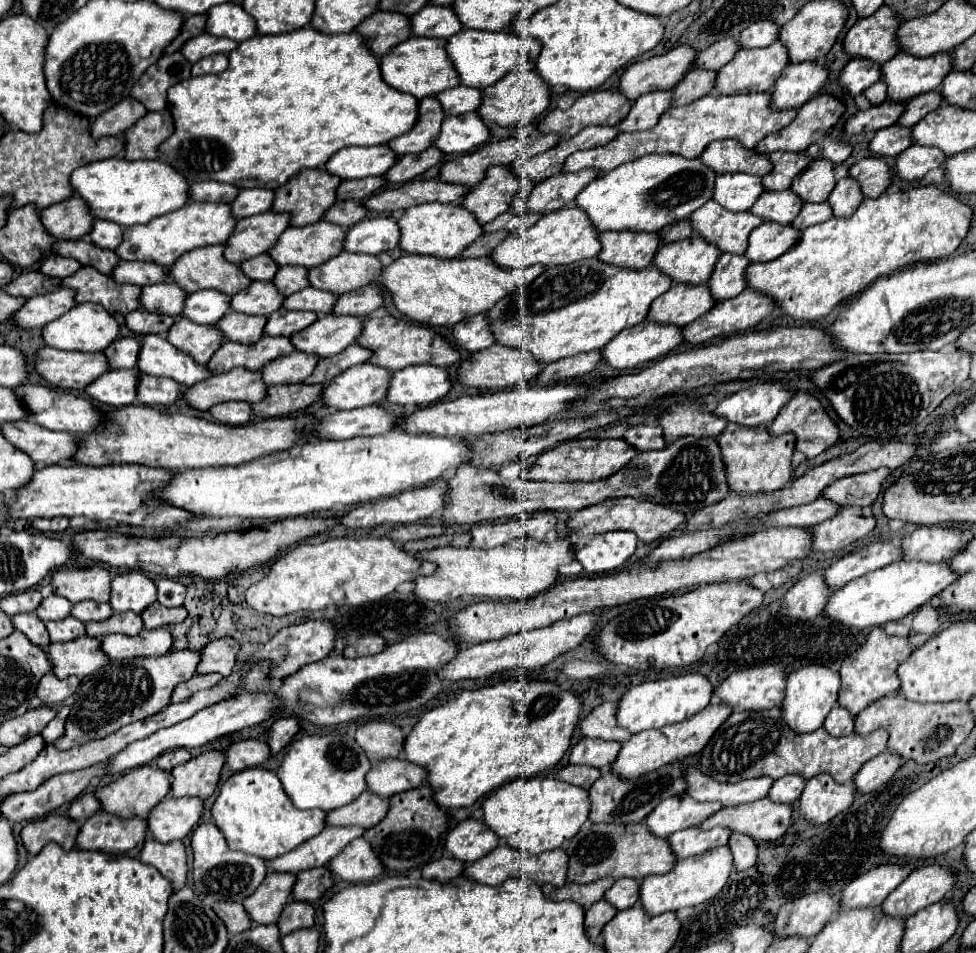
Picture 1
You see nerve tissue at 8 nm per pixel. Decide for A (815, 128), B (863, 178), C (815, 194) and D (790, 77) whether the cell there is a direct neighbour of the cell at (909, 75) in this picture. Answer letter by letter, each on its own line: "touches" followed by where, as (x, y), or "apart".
A: apart
B: apart
C: apart
D: apart

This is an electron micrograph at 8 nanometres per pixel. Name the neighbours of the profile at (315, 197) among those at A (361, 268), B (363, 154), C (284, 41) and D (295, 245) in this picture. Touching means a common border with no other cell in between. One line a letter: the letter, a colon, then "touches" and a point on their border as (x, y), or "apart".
A: apart
B: touches (331, 174)
C: touches (296, 174)
D: touches (305, 225)

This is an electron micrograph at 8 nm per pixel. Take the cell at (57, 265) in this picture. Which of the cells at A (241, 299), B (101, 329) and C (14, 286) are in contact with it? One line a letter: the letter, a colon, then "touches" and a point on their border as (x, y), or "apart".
A: apart
B: apart
C: touches (42, 273)

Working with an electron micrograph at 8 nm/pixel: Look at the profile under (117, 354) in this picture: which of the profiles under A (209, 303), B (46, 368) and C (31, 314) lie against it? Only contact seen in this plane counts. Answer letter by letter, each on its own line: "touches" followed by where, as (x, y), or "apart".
A: apart
B: touches (106, 360)
C: apart

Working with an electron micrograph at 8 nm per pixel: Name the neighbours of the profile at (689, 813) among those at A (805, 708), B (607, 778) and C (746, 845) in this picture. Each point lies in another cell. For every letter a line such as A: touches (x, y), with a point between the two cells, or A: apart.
A: apart
B: touches (663, 800)
C: apart

